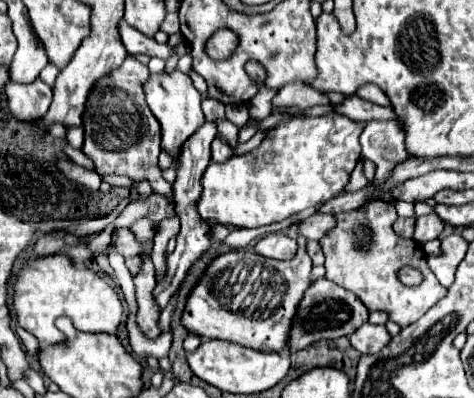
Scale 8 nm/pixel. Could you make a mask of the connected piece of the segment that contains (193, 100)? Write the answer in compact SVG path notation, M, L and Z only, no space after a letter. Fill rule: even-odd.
M172 70L172 72L150 74L148 82L144 84L144 94L146 94L146 102L148 102L150 110L162 124L162 148L166 152L170 152L172 156L178 156L184 140L192 132L196 132L206 120L202 114L202 108L200 108L200 92L194 88L188 74L184 74L180 70Z

